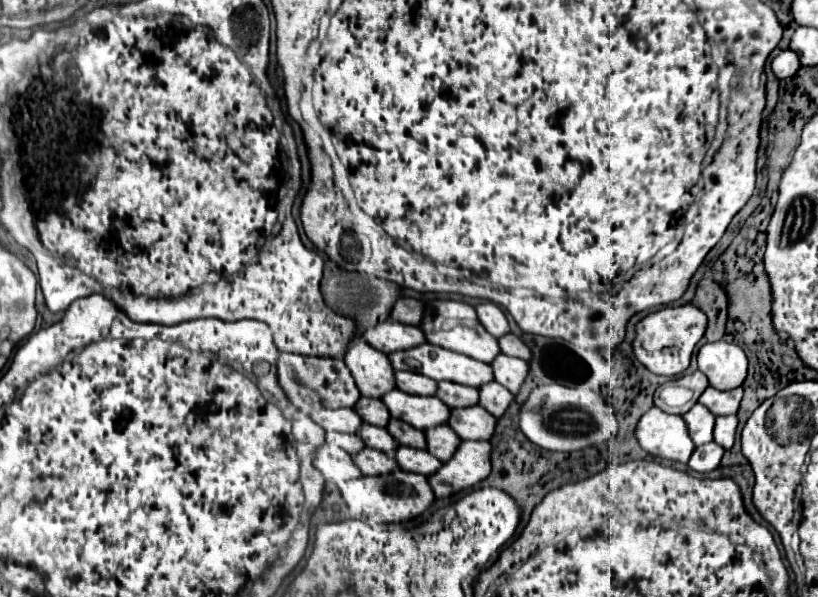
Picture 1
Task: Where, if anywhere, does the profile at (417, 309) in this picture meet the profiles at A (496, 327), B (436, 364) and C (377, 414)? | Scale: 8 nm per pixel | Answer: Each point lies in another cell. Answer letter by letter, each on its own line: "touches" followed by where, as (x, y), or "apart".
A: apart
B: apart
C: apart

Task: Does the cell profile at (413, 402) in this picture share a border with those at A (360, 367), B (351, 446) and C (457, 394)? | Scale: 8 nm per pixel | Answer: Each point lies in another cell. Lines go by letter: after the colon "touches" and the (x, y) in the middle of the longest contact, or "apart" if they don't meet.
A: touches (388, 391)
B: apart
C: touches (443, 402)

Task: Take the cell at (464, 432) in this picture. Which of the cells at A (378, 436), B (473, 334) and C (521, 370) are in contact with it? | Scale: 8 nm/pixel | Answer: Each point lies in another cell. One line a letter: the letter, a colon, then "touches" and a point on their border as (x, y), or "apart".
A: apart
B: apart
C: apart

